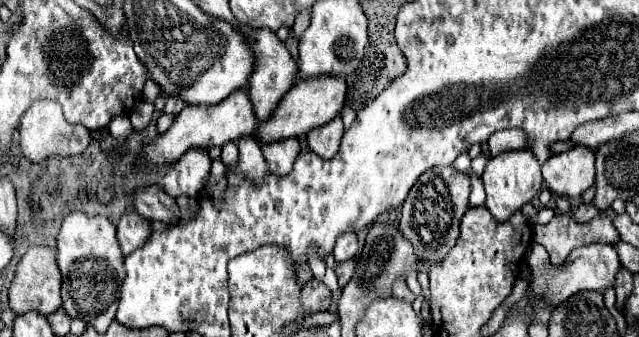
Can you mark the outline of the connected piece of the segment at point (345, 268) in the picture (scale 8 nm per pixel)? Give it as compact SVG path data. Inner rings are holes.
M350 259L350 261L346 261L346 263L338 263L334 271L336 271L336 275L338 275L340 287L344 287L344 285L352 279L352 275L354 275L354 261Z

